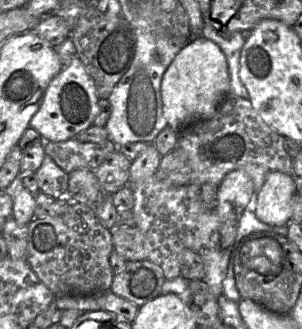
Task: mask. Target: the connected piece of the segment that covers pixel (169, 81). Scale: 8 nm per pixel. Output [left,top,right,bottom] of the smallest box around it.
[161,36,230,132]

